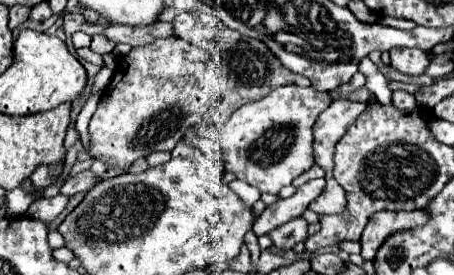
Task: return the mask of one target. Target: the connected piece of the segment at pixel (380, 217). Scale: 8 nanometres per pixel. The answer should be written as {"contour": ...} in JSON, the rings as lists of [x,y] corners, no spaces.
{"contour":[[[417,209],[417,211],[379,211],[375,213],[363,235],[361,235],[361,255],[363,259],[373,259],[375,251],[379,251],[379,247],[383,245],[383,239],[387,239],[387,235],[393,235],[395,231],[407,231],[407,229],[415,229],[421,227],[423,223],[427,223],[429,219],[429,211],[425,209]]]}

